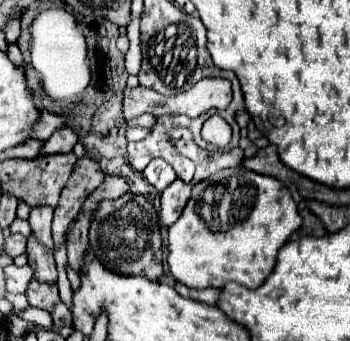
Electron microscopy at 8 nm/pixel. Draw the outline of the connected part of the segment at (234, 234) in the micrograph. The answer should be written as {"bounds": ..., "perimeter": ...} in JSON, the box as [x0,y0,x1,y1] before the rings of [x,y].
{"bounds":[168,168,302,288],"perimeter":[[[248,168],[220,170],[218,174],[194,184],[192,196],[182,216],[170,226],[168,266],[172,276],[188,288],[222,288],[226,282],[238,282],[246,288],[258,288],[276,266],[280,246],[302,224],[296,202],[280,180],[250,172]]]}

